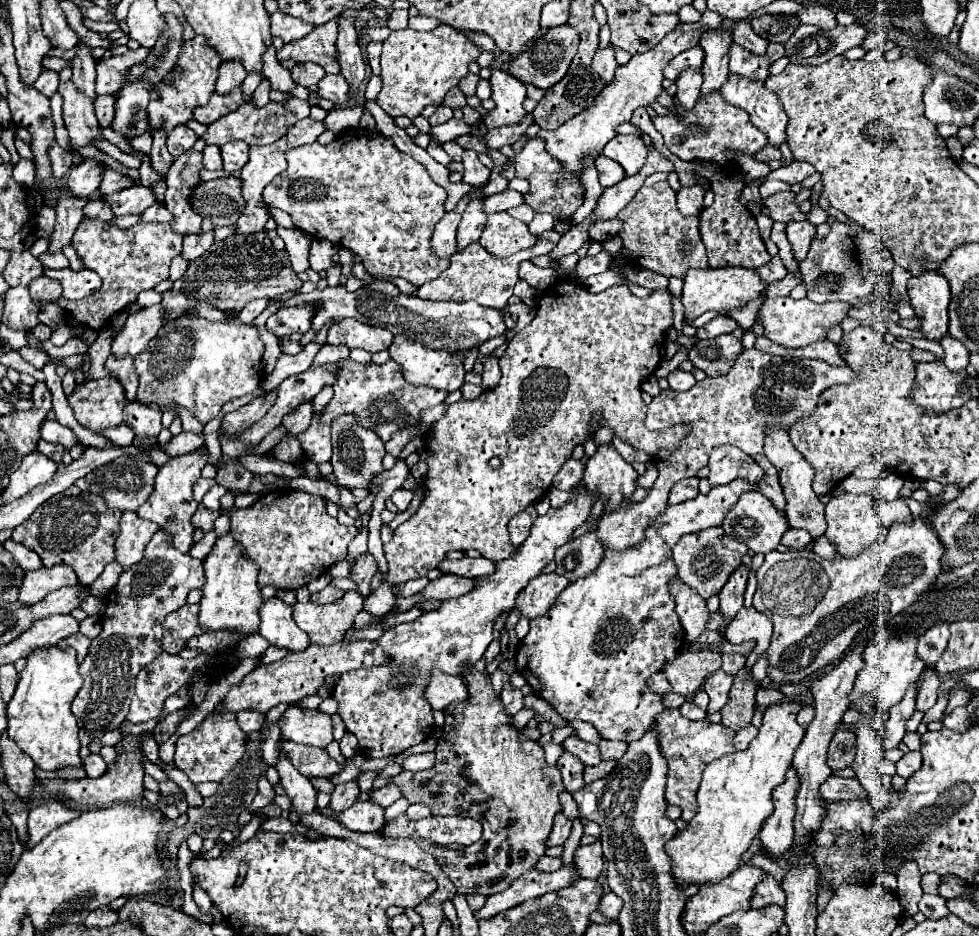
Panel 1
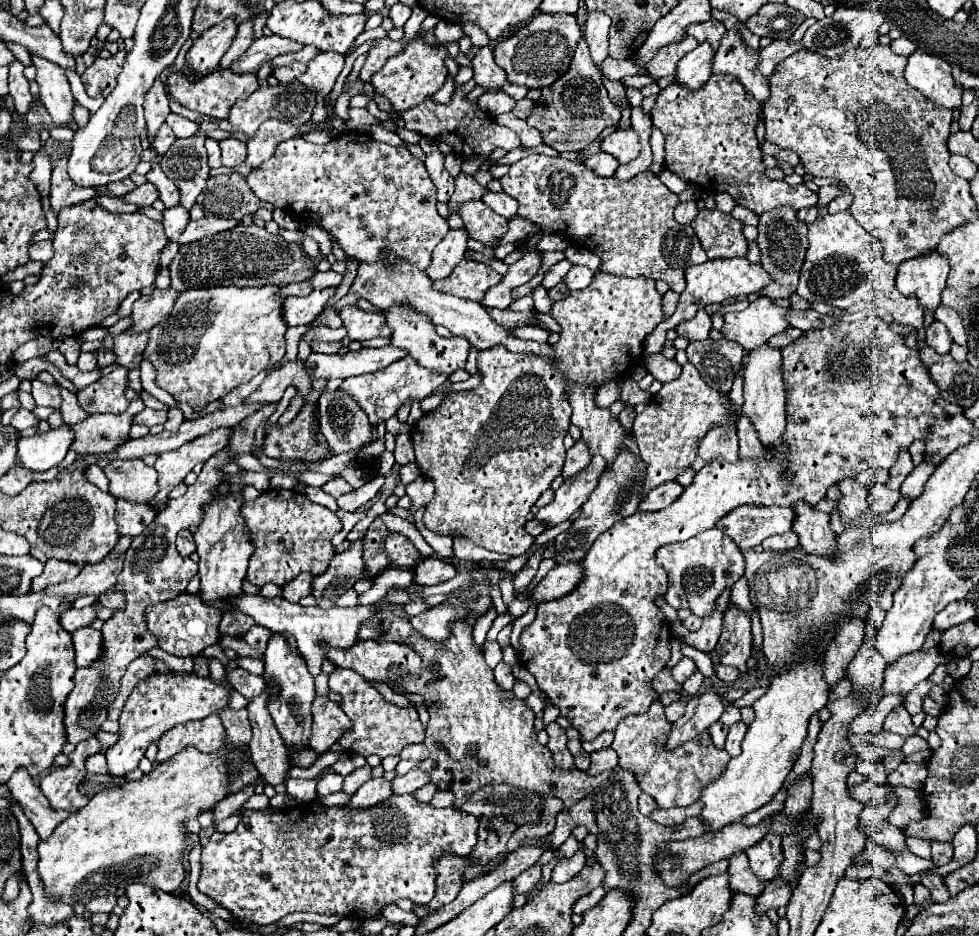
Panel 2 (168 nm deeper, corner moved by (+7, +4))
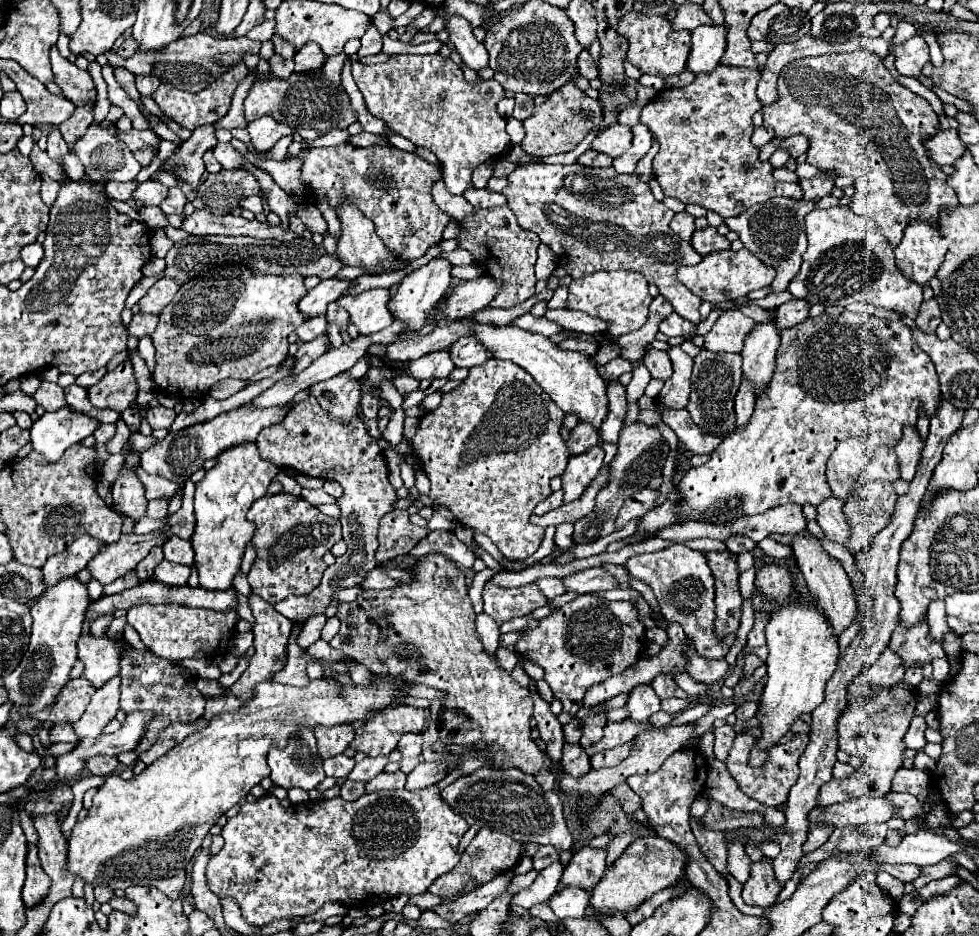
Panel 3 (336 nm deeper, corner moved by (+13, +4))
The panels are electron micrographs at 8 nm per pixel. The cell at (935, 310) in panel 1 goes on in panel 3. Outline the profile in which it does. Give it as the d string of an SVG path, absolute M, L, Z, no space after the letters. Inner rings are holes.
M915 220L895 248L895 264L907 280L927 286L943 264L945 254L947 240L939 234L939 228Z

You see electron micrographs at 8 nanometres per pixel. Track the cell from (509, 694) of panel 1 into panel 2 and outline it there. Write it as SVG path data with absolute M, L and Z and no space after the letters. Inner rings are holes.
M499 662L497 668L495 668L495 680L501 688L505 690L511 690L513 684L515 684L515 676L511 674L511 666L505 664L505 662Z

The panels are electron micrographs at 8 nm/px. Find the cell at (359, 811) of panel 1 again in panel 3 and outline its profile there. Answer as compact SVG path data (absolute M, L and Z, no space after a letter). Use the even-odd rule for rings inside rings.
M393 772L393 774L379 774L375 776L371 782L365 784L365 794L371 794L371 792L379 792L379 790L397 790L397 788L403 788L405 786L405 774L403 772Z

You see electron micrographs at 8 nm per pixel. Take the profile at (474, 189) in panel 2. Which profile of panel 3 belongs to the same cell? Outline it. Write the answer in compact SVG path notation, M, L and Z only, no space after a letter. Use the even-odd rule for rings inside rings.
M393 54L383 64L367 66L359 60L351 60L351 64L367 110L399 136L431 150L441 162L443 180L451 194L463 194L473 188L471 172L487 158L507 152L511 140L505 132L505 118L495 110L505 92L493 78L477 86L467 84L463 70L451 58L441 58L439 54Z

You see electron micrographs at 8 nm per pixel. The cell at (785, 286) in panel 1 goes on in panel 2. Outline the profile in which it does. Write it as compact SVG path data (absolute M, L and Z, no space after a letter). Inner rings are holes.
M781 206L769 212L763 212L759 216L759 224L757 224L759 236L757 236L757 244L761 250L761 266L773 276L773 284L769 284L763 294L769 298L789 298L795 290L797 290L797 280L799 280L799 270L803 266L805 260L805 252L807 252L807 226L805 222L801 222L797 218L797 210L793 210L791 206Z

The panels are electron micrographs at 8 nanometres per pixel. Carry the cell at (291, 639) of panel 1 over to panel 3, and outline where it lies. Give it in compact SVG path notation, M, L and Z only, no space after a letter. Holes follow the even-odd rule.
M299 730L295 738L289 738L283 750L273 746L267 754L267 764L273 784L283 788L299 786L303 790L313 790L325 778L313 730Z

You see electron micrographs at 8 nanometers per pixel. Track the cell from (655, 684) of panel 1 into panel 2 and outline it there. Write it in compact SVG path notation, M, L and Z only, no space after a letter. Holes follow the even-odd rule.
M665 666L665 670L661 670L657 674L657 678L653 678L653 690L655 692L681 692L681 684L673 680L671 670Z

